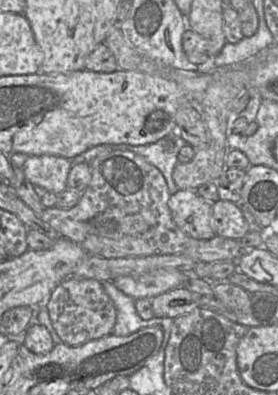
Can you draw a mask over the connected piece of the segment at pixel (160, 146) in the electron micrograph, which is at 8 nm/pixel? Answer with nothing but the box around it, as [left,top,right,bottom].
[112,127,188,195]

